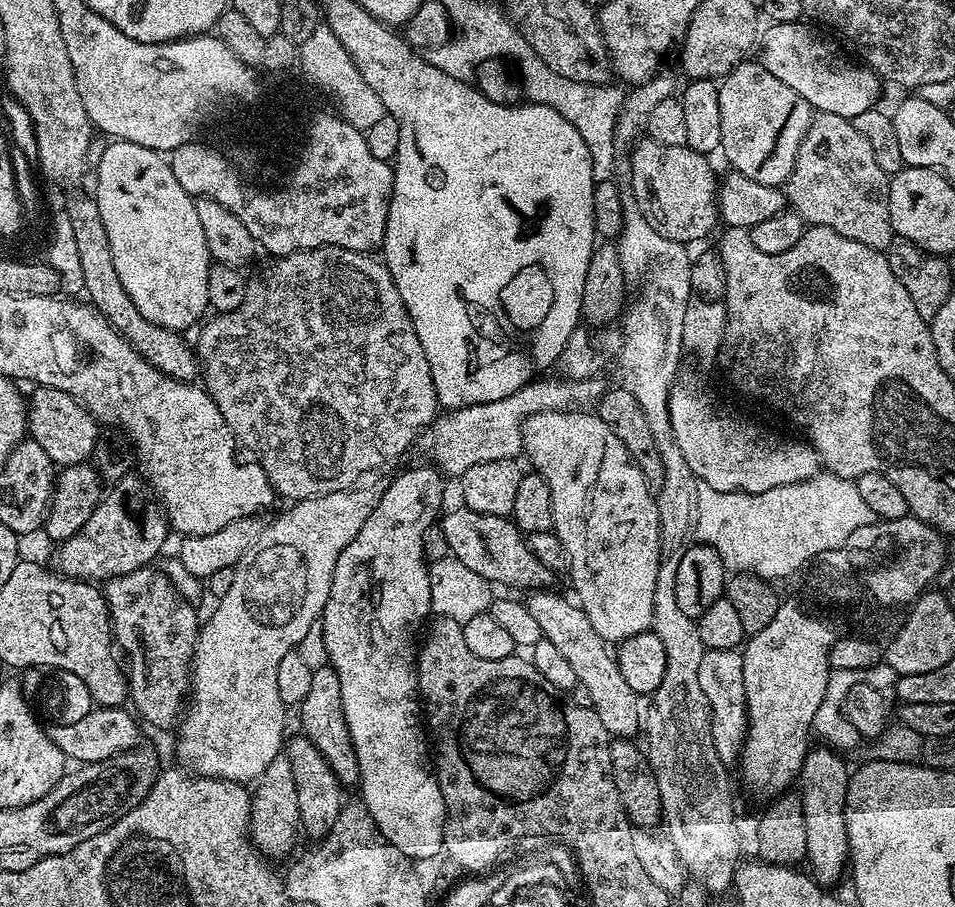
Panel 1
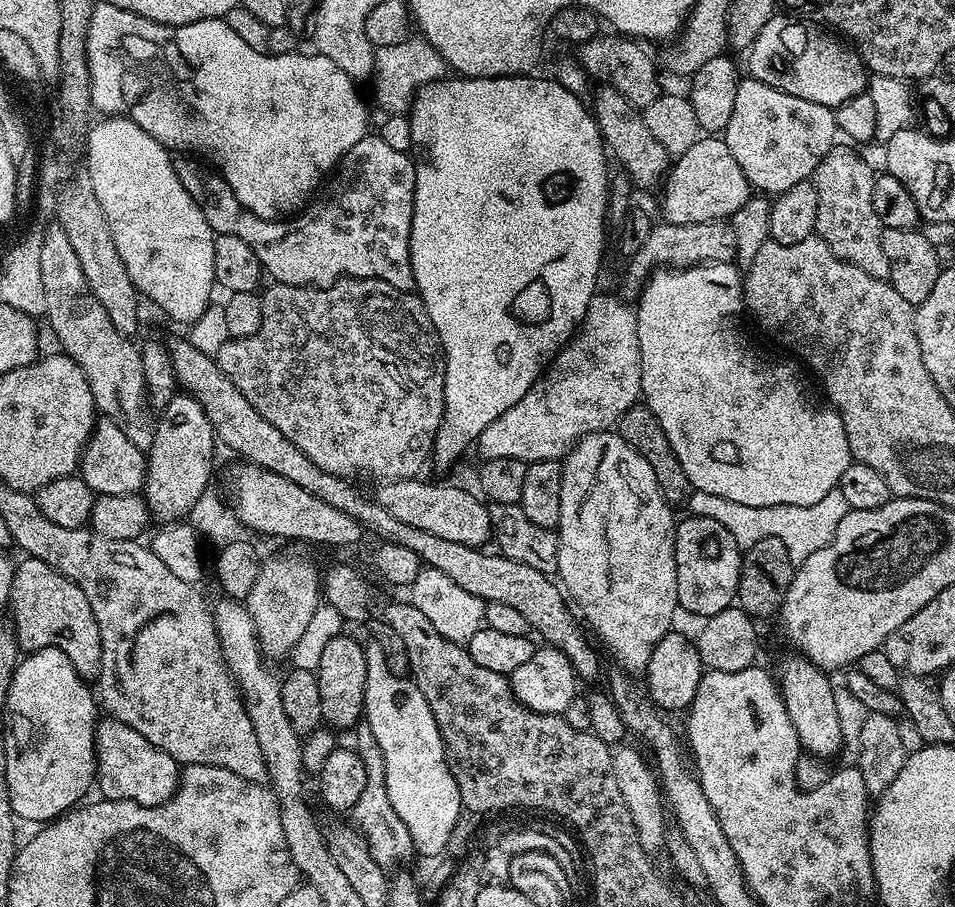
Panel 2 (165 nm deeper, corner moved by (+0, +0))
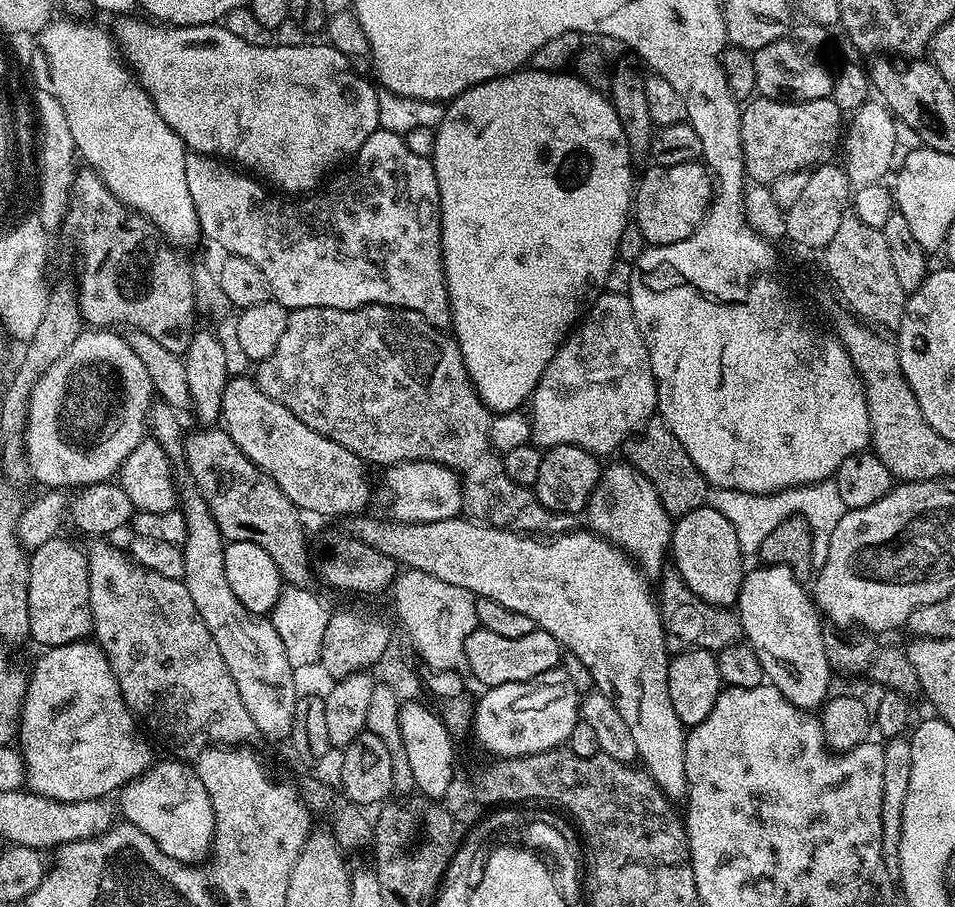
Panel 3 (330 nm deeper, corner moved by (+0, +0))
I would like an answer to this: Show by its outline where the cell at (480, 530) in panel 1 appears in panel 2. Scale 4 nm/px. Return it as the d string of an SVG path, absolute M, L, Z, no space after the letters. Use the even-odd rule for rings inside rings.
M424 478L386 480L379 487L374 499L390 510L398 522L407 522L410 526L418 526L418 530L426 530L450 542L462 542L462 546L471 548L483 549L487 545L484 543L493 539L489 505L475 491L467 492L452 484L427 484Z

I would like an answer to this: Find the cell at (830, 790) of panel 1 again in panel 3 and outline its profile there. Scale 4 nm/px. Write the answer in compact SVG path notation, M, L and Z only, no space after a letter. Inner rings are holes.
M764 564L759 566L747 573L740 587L740 599L738 601L738 615L740 617L740 626L743 635L746 637L746 642L754 650L754 654L758 654L758 662L762 662L762 670L766 677L767 683L774 685L778 690L782 690L782 694L790 702L794 702L794 706L799 708L807 708L809 710L816 710L828 700L830 696L830 691L828 687L832 684L832 679L834 679L834 673L831 666L828 664L828 659L826 658L826 646L824 645L824 634L826 631L825 625L820 625L820 620L822 621L821 613L818 611L813 597L804 589L805 585L801 581L797 580L796 575L786 566L778 566L777 564Z

